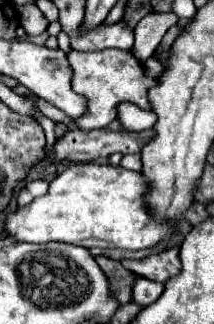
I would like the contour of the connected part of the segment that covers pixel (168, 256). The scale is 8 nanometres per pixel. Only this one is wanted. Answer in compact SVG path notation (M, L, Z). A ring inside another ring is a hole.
M167 249L161 253L153 253L141 261L123 259L121 265L139 277L159 281L159 283L165 283L169 277L173 277L181 271L179 249Z

